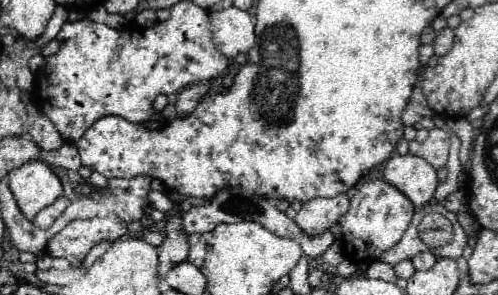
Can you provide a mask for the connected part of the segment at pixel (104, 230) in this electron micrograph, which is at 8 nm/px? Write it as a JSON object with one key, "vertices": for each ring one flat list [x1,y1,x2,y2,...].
{"vertices":[[115,217,74,220,65,225,47,245,47,253,53,257,65,257,75,267,83,263,89,249,99,241,115,241,121,235,119,221]]}

